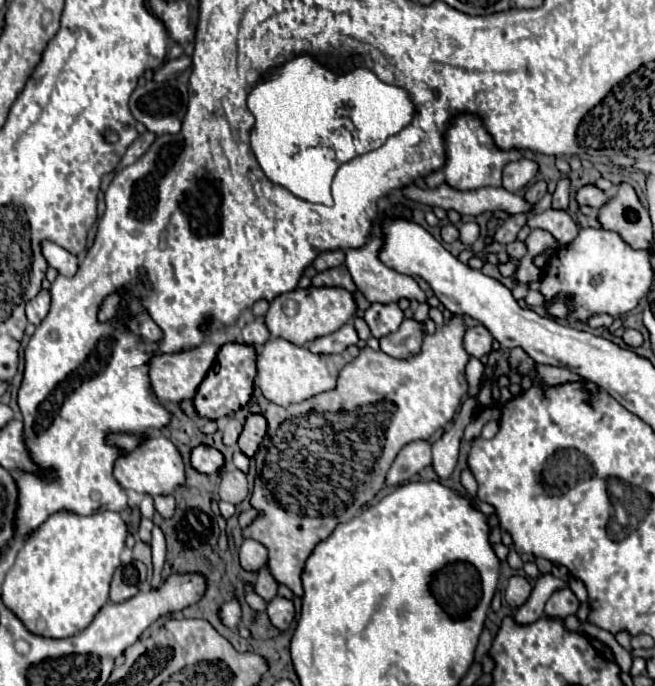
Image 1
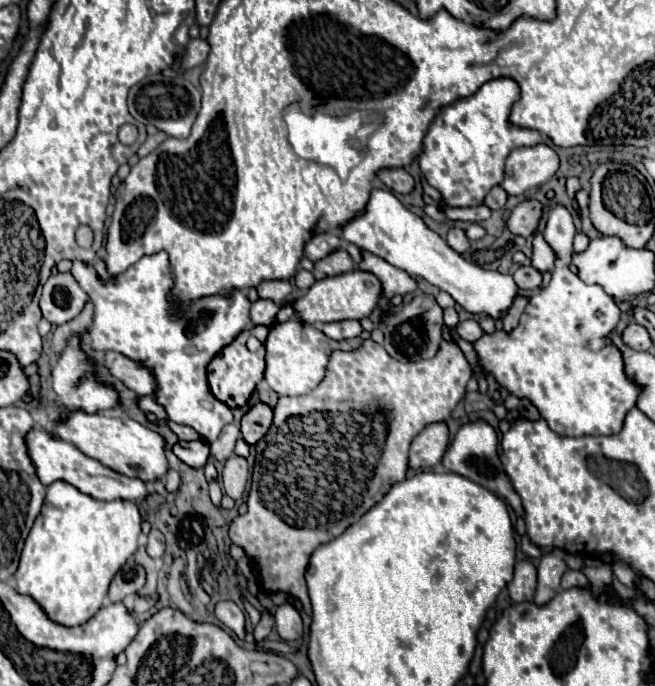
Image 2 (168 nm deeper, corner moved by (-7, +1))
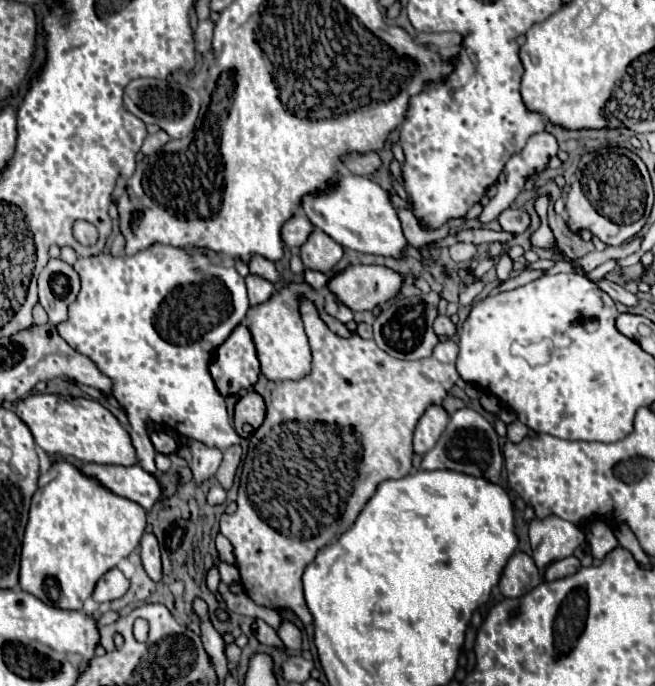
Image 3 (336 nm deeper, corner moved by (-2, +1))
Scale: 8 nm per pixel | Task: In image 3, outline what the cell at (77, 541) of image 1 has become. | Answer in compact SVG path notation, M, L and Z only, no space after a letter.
M55 461L39 475L23 537L19 585L43 603L79 611L101 575L125 559L145 531L145 509L103 487L69 461Z

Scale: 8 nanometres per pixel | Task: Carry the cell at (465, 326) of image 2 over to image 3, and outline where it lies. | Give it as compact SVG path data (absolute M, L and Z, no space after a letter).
M439 315L439 317L435 319L435 323L433 323L433 331L435 331L439 337L443 337L443 335L451 337L451 335L455 333L455 325L451 323L451 319L449 319L447 315Z

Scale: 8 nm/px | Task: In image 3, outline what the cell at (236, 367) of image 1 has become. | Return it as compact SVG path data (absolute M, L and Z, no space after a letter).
M237 325L233 329L233 333L217 347L217 351L213 353L213 361L211 361L211 375L213 381L219 389L221 395L235 395L241 389L249 389L257 383L259 377L259 359L257 359L257 351L251 339L251 333L245 325Z

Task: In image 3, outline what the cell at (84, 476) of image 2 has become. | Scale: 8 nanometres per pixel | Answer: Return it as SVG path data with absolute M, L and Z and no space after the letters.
M79 461L73 463L85 475L95 477L101 485L105 485L113 493L137 501L147 512L161 497L161 485L157 477L147 473L139 465L123 467L123 465L95 465L95 463L79 463Z

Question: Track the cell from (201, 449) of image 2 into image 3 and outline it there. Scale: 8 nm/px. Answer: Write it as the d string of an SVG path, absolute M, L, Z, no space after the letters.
M161 429L151 431L151 443L153 443L153 447L155 447L159 453L165 453L165 455L175 453L175 449L179 447L179 443L177 443L169 433L165 433L165 431L161 431Z

